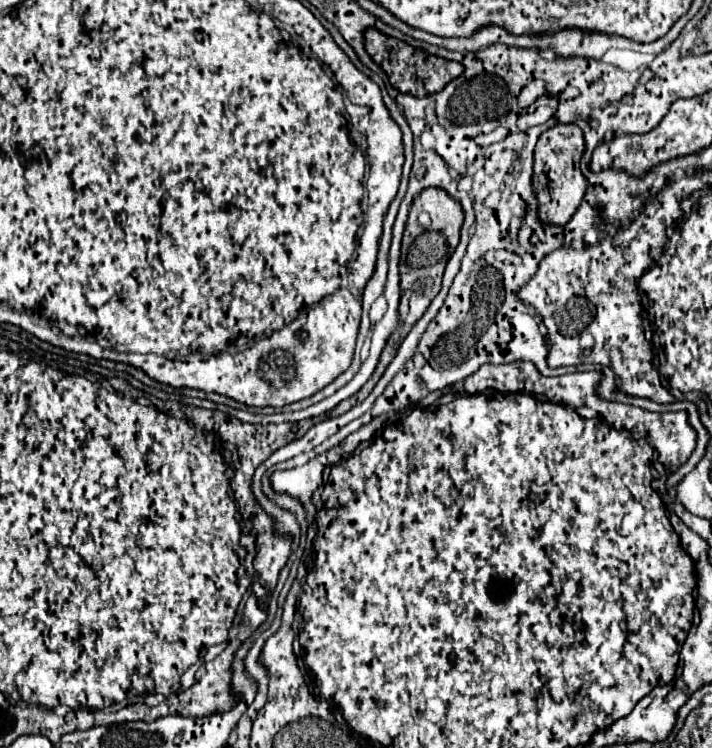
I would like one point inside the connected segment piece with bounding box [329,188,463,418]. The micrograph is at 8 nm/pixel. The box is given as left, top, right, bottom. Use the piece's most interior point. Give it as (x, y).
(425, 251)

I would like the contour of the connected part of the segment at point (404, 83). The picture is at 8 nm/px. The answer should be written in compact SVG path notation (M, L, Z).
M369 28L365 32L365 50L373 58L373 62L385 70L385 74L389 76L389 82L395 90L399 90L403 94L417 96L417 98L441 92L451 80L455 80L463 72L463 66L459 62L431 56L423 50L415 50L413 46L409 46L397 38L389 38L375 28Z

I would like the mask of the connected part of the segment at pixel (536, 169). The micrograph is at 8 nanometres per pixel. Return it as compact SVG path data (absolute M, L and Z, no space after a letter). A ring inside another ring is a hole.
M557 124L543 132L535 146L535 164L533 164L533 192L537 198L537 218L541 224L563 226L571 220L587 188L587 180L579 170L579 160L585 150L583 132L575 124ZM541 172L547 174L547 184L541 182Z

